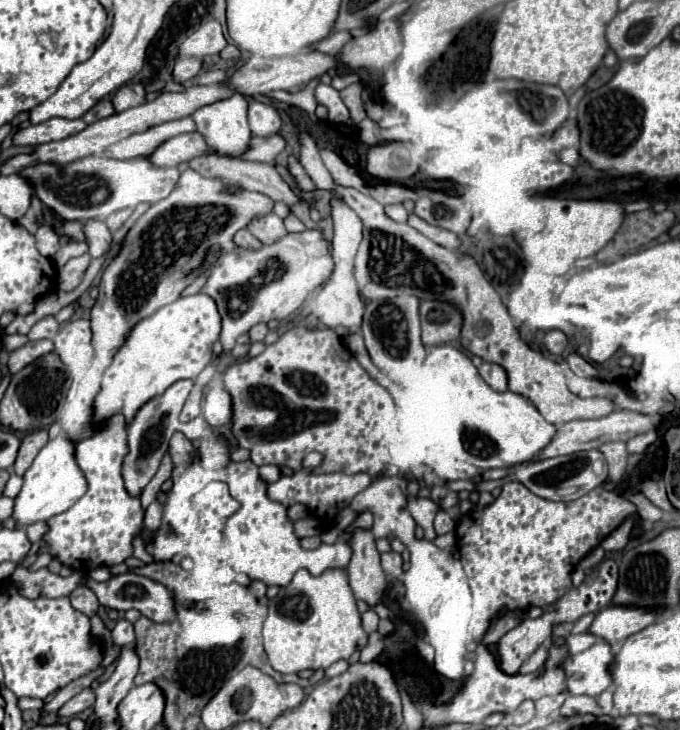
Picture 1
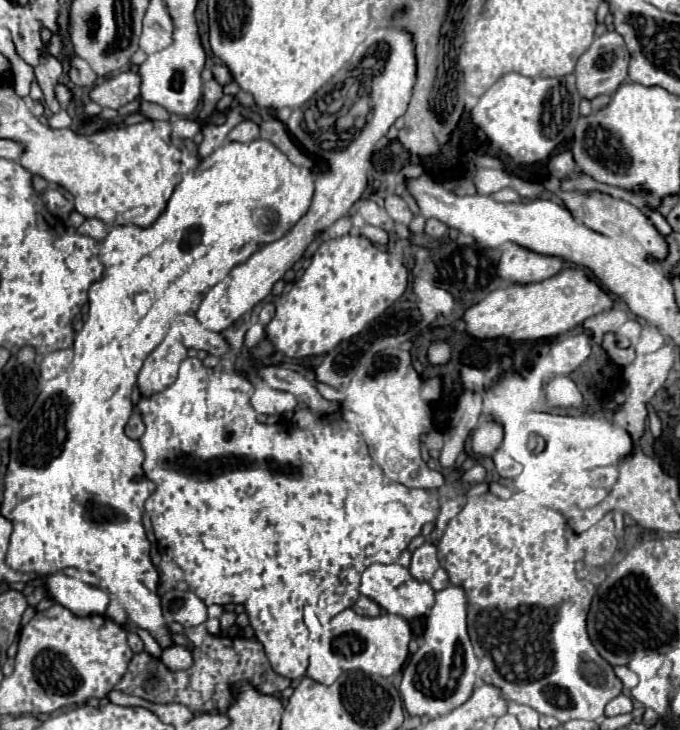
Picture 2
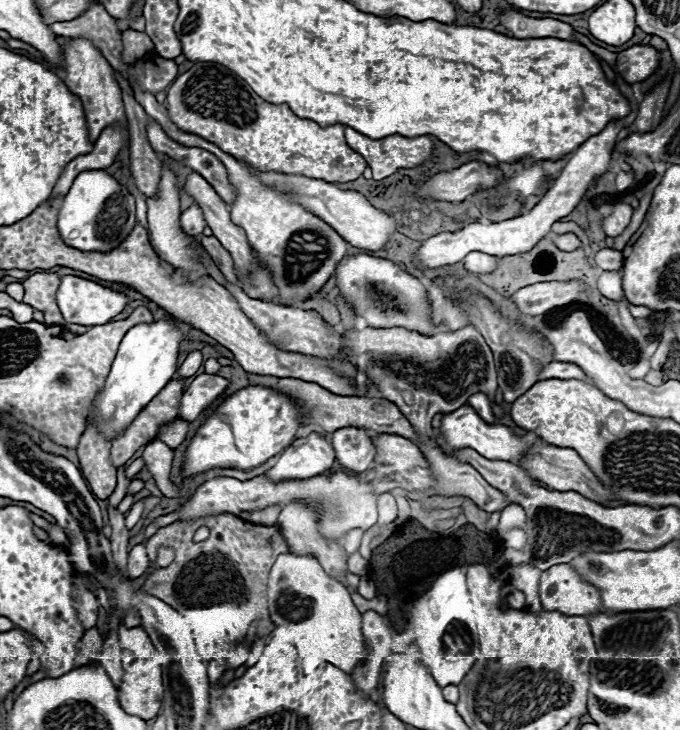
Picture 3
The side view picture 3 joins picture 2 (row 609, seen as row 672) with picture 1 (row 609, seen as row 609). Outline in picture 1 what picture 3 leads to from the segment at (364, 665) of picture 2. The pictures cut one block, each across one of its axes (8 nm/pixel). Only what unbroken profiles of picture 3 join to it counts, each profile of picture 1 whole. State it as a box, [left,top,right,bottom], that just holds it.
[264,568,366,674]

